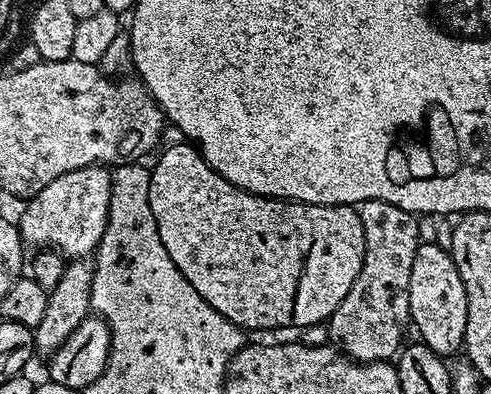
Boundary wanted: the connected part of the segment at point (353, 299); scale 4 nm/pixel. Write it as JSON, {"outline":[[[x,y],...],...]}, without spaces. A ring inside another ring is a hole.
{"outline":[[[366,200],[357,207],[365,230],[365,258],[361,262],[361,274],[357,274],[357,282],[349,286],[349,294],[341,298],[341,306],[333,310],[325,328],[331,331],[330,343],[350,360],[378,364],[390,361],[404,343],[403,327],[408,327],[411,318],[409,270],[413,270],[413,258],[421,237],[419,224],[415,221],[418,220],[416,213],[401,210],[401,206],[393,206],[393,202]]]}

